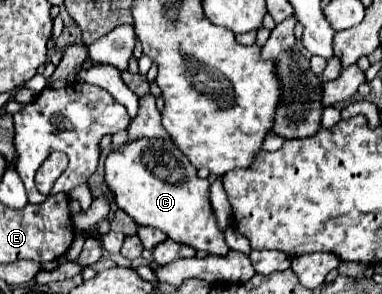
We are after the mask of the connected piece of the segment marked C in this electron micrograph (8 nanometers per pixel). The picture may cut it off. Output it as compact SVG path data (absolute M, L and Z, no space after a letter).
M137 138L127 142L119 150L109 152L105 160L105 184L109 192L115 196L117 206L125 210L137 224L159 228L171 240L189 244L197 250L205 250L207 254L225 256L229 252L229 246L225 244L225 236L219 230L215 216L211 212L209 180L203 180L197 176L197 168L189 166L189 160L185 158L185 154L181 154L181 150L177 150L173 142L161 140L161 138Z

